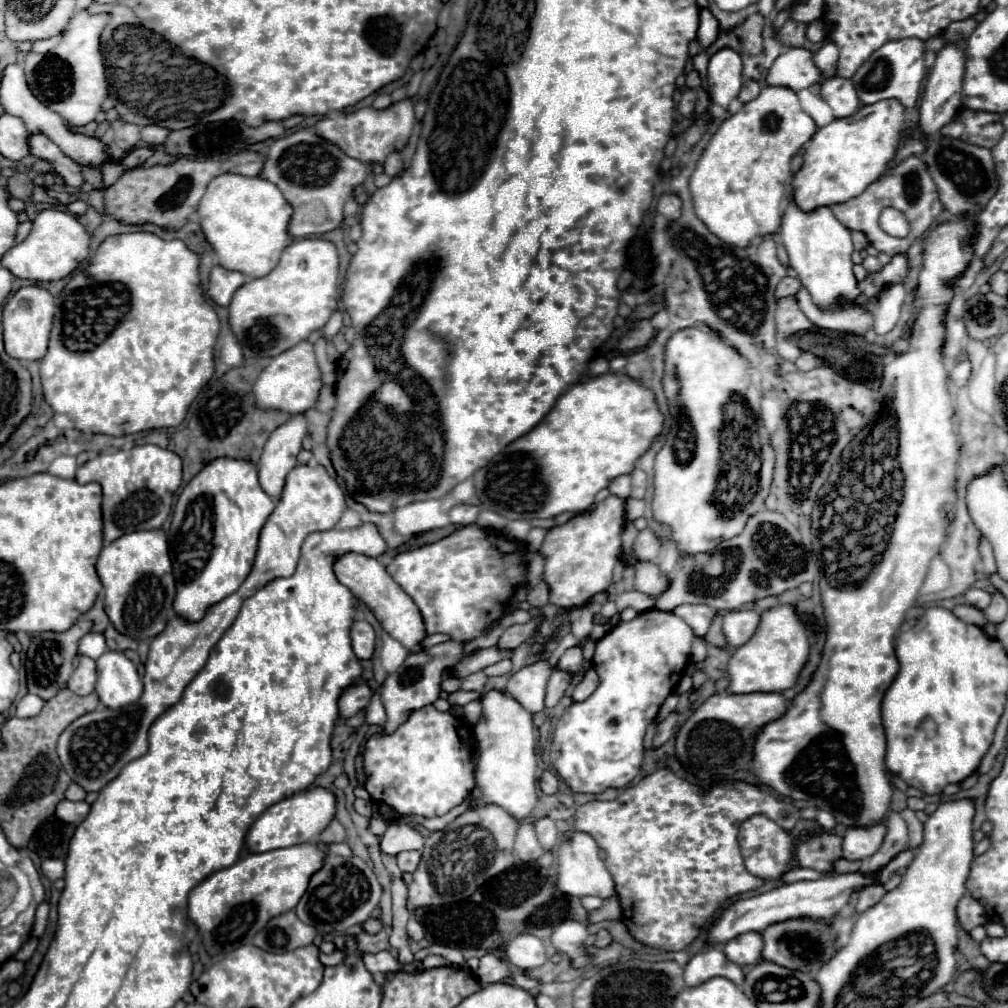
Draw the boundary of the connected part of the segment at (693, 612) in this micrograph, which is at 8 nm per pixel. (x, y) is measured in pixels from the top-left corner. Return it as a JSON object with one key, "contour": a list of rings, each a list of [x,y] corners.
{"contour":[[[680,605],[680,607],[676,607],[674,613],[678,617],[682,617],[698,637],[706,635],[712,619],[716,617],[716,611],[708,605]]]}

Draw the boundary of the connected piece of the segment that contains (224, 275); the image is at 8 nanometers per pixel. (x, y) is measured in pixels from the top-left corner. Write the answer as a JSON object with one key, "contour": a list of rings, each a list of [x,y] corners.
{"contour":[[[216,265],[210,273],[210,285],[208,285],[208,295],[214,299],[218,305],[228,305],[232,301],[232,295],[236,289],[240,289],[248,281],[246,275],[238,271],[228,271],[220,265]]]}

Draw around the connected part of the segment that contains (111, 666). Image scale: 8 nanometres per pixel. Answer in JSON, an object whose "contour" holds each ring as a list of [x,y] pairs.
{"contour":[[[106,651],[98,661],[96,693],[110,709],[120,709],[140,699],[142,679],[136,665],[122,651]]]}

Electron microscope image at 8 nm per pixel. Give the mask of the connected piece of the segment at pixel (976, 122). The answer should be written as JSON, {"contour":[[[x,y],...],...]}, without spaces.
{"contour":[[[960,109],[958,115],[952,119],[952,123],[942,127],[940,133],[954,139],[964,139],[966,143],[972,143],[978,147],[992,149],[1000,141],[1004,127],[998,113]]]}

